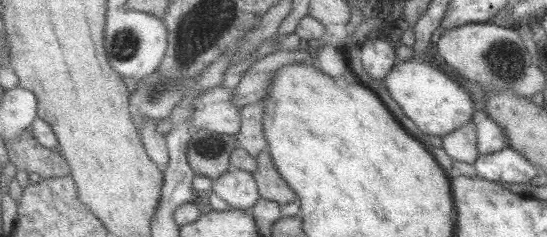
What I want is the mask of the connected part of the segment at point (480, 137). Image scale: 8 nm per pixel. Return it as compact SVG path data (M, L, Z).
M479 106L472 114L473 123L477 133L477 150L479 155L491 154L508 147L508 138L504 136L504 130L490 119Z

